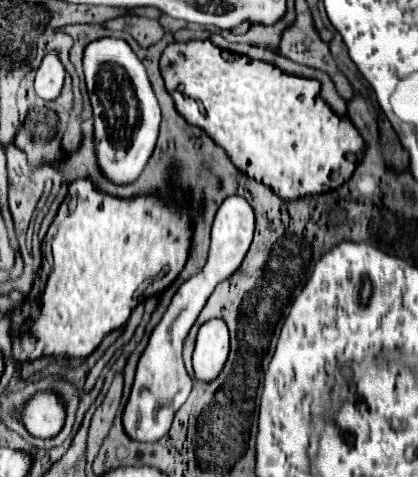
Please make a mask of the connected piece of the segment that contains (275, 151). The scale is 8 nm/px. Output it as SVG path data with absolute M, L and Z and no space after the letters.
M209 40L167 46L161 74L181 116L203 128L243 174L287 200L339 188L365 154L365 142L357 136L351 118L335 114L323 102L317 80L287 74L243 54L229 54Z

